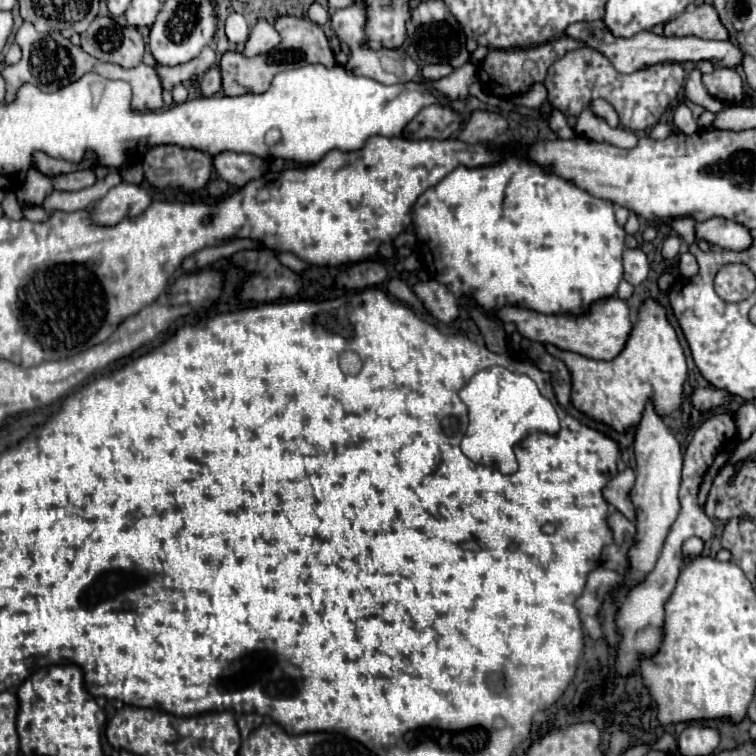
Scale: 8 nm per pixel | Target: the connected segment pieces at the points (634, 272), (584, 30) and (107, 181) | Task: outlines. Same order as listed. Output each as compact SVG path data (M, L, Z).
M640 248L624 250L624 280L636 286L646 280L648 270L650 270L650 264L646 260L646 254Z
M602 20L570 24L566 28L566 36L584 42L588 48L596 48L622 74L630 74L630 72L636 72L640 68L646 68L646 66L658 64L658 62L700 62L700 60L708 60L714 66L736 68L736 66L740 66L740 60L744 58L744 52L740 52L740 48L736 48L730 40L712 42L712 40L702 40L702 38L694 38L694 36L664 38L664 36L656 36L654 32L638 32L632 38L616 38L616 36L610 34L610 30L604 26Z
M102 178L96 180L92 186L82 188L78 192L52 192L50 196L44 198L42 208L46 212L54 212L54 210L64 210L64 212L74 212L74 210L84 210L88 208L92 202L100 200L106 196L106 192L114 186L112 178Z

